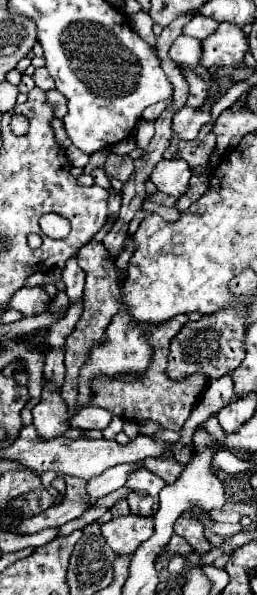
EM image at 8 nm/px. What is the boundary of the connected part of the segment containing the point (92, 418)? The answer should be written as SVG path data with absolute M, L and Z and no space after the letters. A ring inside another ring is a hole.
M88 406L70 418L70 426L78 430L104 430L108 428L110 420L112 420L112 414L108 410Z

